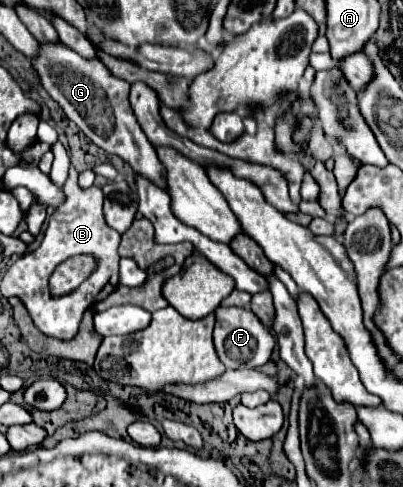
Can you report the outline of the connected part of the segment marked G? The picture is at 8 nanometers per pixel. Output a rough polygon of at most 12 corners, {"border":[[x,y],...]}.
{"border":[[60,41],[32,67],[94,145],[166,189],[128,81]]}

